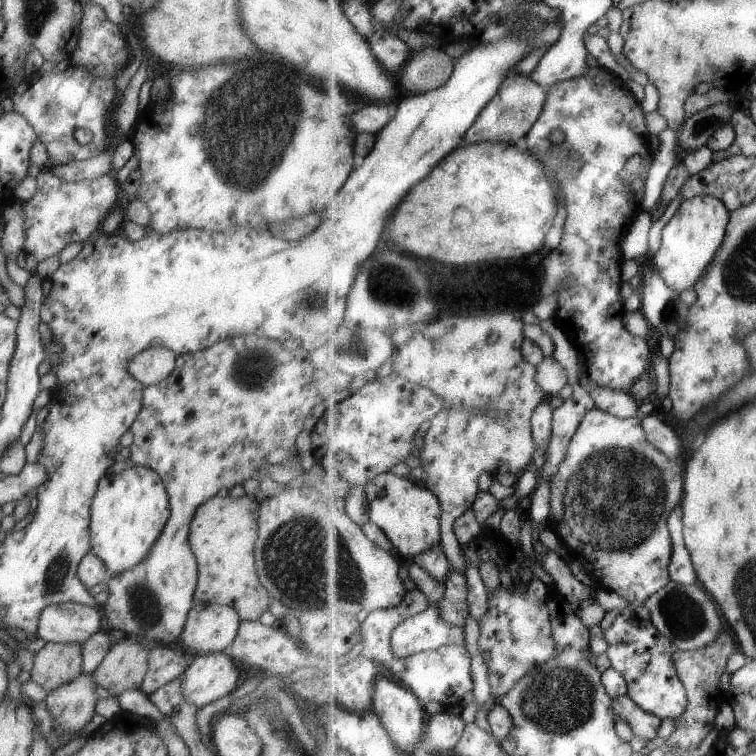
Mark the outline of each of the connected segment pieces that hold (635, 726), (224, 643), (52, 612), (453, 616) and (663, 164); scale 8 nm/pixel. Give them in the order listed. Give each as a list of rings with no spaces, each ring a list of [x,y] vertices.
[[[630,694],[616,698],[612,708],[616,713],[616,722],[626,720],[634,734],[646,740],[656,740],[660,736],[660,728],[664,724],[664,719],[644,710]]]
[[[195,603],[188,612],[182,642],[198,655],[223,652],[234,642],[240,620],[238,611],[231,606]]]
[[[66,602],[40,612],[37,636],[45,642],[81,645],[102,628],[106,625],[99,608]]]
[[[450,566],[450,574],[446,578],[446,598],[440,604],[443,620],[457,626],[464,626],[466,624],[466,620],[470,616],[470,606],[467,600],[468,591],[468,576],[466,571],[454,570],[454,566]]]
[[[669,126],[659,136],[662,140],[662,148],[657,150],[656,156],[653,157],[645,186],[644,208],[646,211],[656,206],[662,194],[663,184],[669,172],[677,163],[678,132]]]

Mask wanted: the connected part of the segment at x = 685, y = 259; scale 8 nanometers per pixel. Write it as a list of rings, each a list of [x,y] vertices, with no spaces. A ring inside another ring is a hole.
[[[700,195],[682,203],[678,214],[664,228],[662,248],[654,260],[670,288],[684,292],[704,278],[727,239],[731,213],[728,205],[715,196]]]

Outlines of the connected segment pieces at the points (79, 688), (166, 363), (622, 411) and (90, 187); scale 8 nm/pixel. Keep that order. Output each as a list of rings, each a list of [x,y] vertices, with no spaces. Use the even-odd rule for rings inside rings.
[[[82,672],[72,682],[47,692],[48,712],[60,734],[78,734],[96,714],[96,680],[93,674]]]
[[[162,345],[147,348],[128,362],[128,372],[145,386],[158,384],[174,372],[177,355],[175,349]]]
[[[598,385],[591,390],[597,407],[621,418],[637,417],[641,402],[632,394]]]
[[[48,167],[41,168],[35,177],[37,188],[30,200],[22,201],[24,210],[24,246],[26,254],[32,254],[38,262],[44,259],[59,255],[62,249],[71,242],[84,242],[98,232],[102,220],[114,212],[118,205],[118,198],[123,194],[122,188],[116,182],[114,175],[102,174],[90,180],[80,180],[78,182],[64,182],[58,180]]]

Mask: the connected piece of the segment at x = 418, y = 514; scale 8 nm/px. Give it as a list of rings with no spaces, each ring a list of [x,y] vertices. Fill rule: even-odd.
[[[390,471],[375,478],[367,485],[367,489],[371,500],[372,521],[378,523],[390,536],[390,540],[398,548],[397,554],[405,562],[410,562],[430,548],[442,544],[443,504],[432,489]]]

